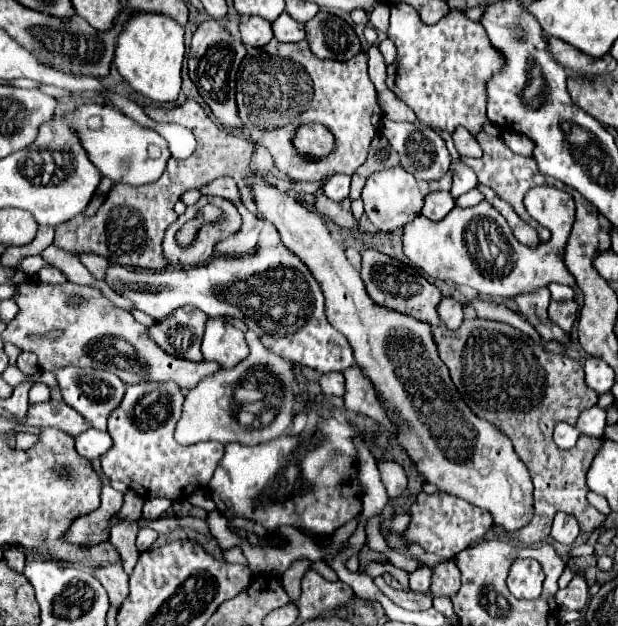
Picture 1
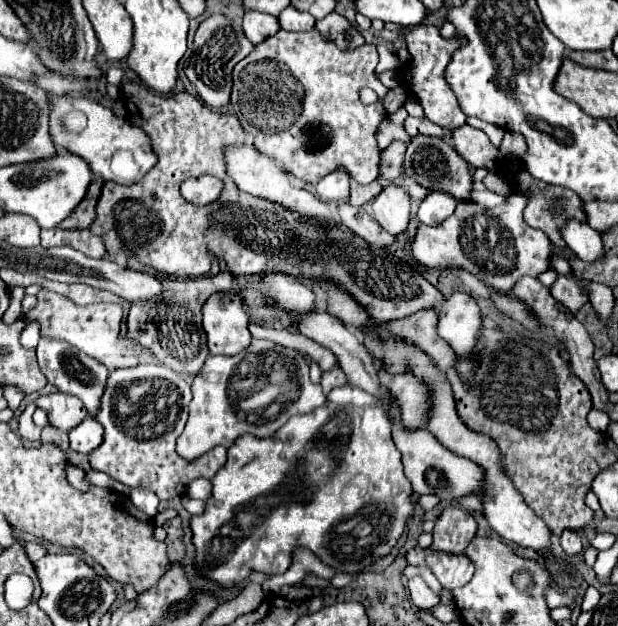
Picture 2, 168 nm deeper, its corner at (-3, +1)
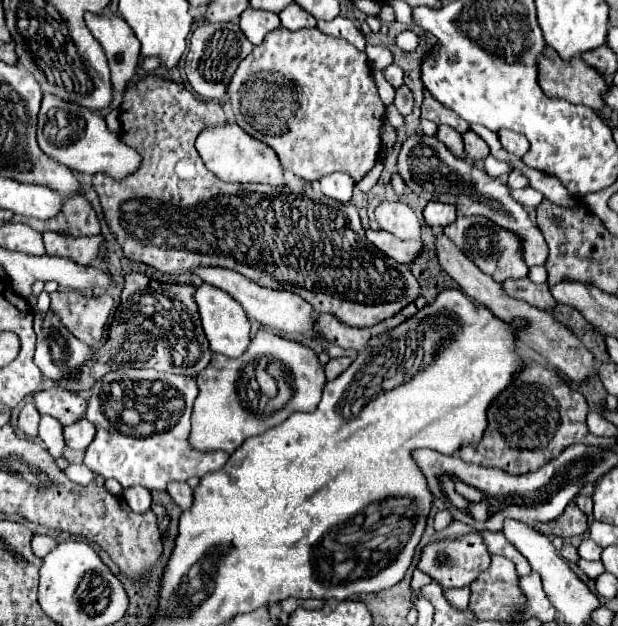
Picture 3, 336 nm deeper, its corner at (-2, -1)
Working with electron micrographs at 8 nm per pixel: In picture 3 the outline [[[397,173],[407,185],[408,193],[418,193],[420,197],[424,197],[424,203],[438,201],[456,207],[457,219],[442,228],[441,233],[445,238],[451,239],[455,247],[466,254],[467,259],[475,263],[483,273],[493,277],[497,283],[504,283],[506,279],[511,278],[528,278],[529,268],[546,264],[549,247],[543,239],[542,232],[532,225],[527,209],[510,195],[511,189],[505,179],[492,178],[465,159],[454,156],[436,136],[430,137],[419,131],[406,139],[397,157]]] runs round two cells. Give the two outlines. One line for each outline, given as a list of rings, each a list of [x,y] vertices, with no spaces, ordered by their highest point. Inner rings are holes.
[[[419,131],[417,134],[406,139],[397,157],[397,173],[400,174],[400,177],[402,177],[404,183],[407,185],[408,193],[411,194],[411,191],[418,193],[420,197],[424,197],[424,203],[438,201],[454,205],[457,214],[467,216],[483,215],[483,217],[498,224],[499,227],[505,227],[509,231],[516,232],[516,235],[522,238],[524,248],[523,257],[529,268],[546,264],[549,247],[547,247],[547,243],[543,239],[542,232],[540,232],[539,228],[532,225],[533,223],[530,221],[527,209],[520,203],[517,203],[510,195],[511,189],[509,189],[505,179],[492,178],[482,169],[470,165],[465,159],[454,156],[450,152],[450,149],[444,143],[441,143],[436,136],[433,135],[430,137]]]
[[[457,214],[457,219],[442,228],[441,233],[445,238],[451,239],[455,247],[466,254],[467,259],[475,263],[483,273],[493,277],[497,283],[504,283],[506,279],[511,278],[528,278],[529,267],[523,257],[523,241],[516,232],[499,227],[483,215]]]

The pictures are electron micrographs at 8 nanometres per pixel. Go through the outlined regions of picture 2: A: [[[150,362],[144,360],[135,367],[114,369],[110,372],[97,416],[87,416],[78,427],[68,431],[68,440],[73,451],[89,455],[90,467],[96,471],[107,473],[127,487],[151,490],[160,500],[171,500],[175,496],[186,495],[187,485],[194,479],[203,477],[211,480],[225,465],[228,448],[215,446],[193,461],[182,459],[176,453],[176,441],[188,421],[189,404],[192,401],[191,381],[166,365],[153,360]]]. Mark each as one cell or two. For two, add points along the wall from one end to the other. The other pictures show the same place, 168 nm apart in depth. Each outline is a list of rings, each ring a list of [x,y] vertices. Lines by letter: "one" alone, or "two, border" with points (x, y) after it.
A: two, border (94, 418), (102, 427), (102, 441), (96, 448), (87, 453)

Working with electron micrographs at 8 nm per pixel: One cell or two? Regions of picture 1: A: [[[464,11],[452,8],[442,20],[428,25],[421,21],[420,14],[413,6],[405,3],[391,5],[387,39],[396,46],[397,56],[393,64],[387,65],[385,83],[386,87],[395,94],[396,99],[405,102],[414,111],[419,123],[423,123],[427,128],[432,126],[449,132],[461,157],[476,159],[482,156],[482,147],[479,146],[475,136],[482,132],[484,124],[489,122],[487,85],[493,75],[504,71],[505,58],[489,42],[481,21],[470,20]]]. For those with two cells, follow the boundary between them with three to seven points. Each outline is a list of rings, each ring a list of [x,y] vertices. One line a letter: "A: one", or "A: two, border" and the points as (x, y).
A: two, border (450, 134), (458, 126), (463, 126), (474, 137)

